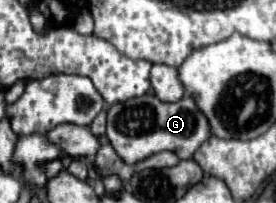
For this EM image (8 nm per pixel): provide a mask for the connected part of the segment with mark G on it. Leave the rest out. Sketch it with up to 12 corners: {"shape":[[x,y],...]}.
{"shape":[[192,96],[112,104],[106,138],[126,164],[192,158],[210,138]]}

